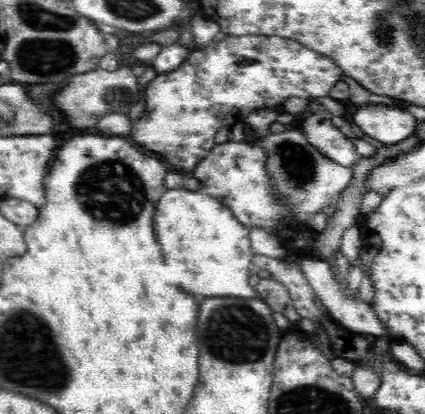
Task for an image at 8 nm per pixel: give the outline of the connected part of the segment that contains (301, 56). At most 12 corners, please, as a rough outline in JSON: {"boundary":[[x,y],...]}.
{"boundary":[[229,36],[150,75],[130,139],[190,174],[224,126],[343,71],[280,36]]}

